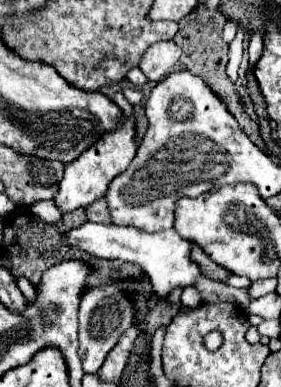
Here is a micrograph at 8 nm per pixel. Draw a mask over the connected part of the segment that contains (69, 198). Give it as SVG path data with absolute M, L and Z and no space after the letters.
M116 92L114 96L114 102L122 108L124 116L128 118L126 124L122 124L116 132L110 132L106 136L102 136L102 140L98 140L98 144L90 146L82 156L78 156L78 160L66 164L66 172L64 172L64 178L60 182L60 192L58 196L54 198L58 210L62 214L68 214L68 212L74 212L78 208L86 208L90 206L94 200L102 198L108 190L108 184L128 168L130 160L134 158L136 154L136 144L134 144L134 134L136 134L136 118L134 118L134 112L132 112L132 104L124 98L122 92Z

